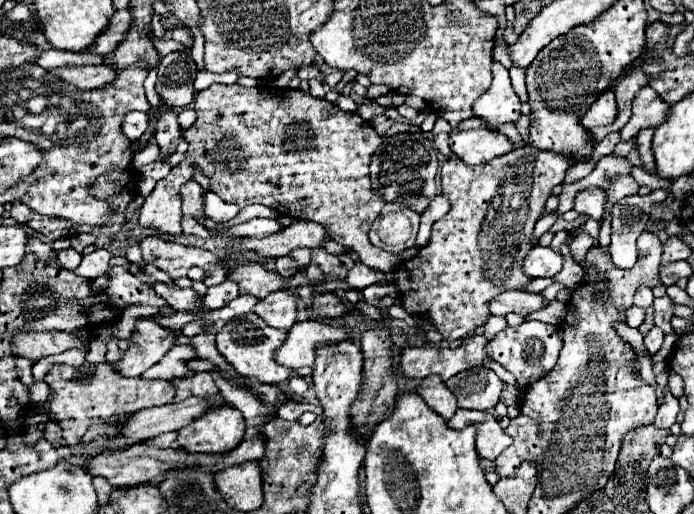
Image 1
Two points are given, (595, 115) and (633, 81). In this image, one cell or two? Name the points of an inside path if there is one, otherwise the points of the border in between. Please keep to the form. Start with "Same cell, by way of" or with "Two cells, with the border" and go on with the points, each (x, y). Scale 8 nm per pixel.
Two cells, with the border (588, 130), (592, 128), (597, 128), (598, 126), (609, 125), (609, 123), (612, 123), (615, 120), (615, 117), (617, 116), (617, 104), (613, 90)

